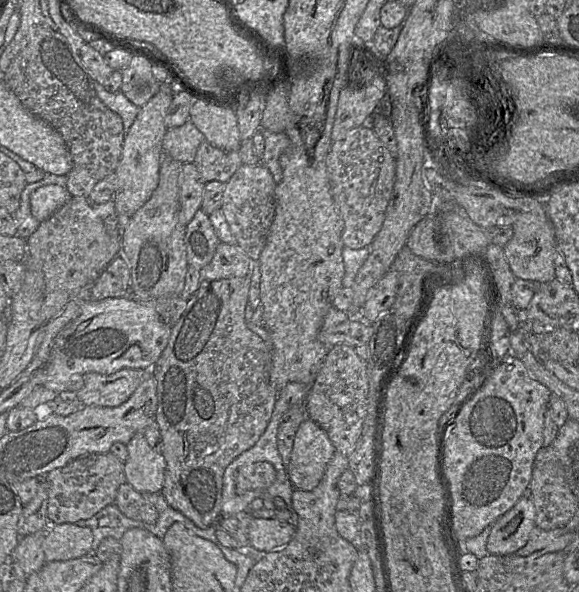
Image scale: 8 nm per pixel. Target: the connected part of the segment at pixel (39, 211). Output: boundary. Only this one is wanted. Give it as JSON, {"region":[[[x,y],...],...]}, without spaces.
{"region":[[[56,184],[37,188],[30,195],[32,216],[40,222],[45,221],[63,206],[68,196],[68,191]]]}

